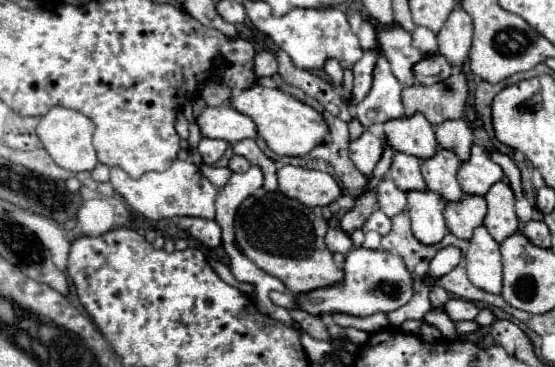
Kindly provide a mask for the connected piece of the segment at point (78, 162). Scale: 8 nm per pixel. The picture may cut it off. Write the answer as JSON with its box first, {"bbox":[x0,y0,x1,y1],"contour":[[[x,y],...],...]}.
{"bbox":[37,107,97,171],"contour":[[[53,107],[47,115],[41,117],[39,125],[37,125],[37,137],[41,141],[41,145],[45,147],[45,151],[51,155],[51,159],[69,171],[93,171],[97,165],[97,155],[91,143],[93,137],[93,121],[89,121],[89,117],[67,109],[67,107]]]}

